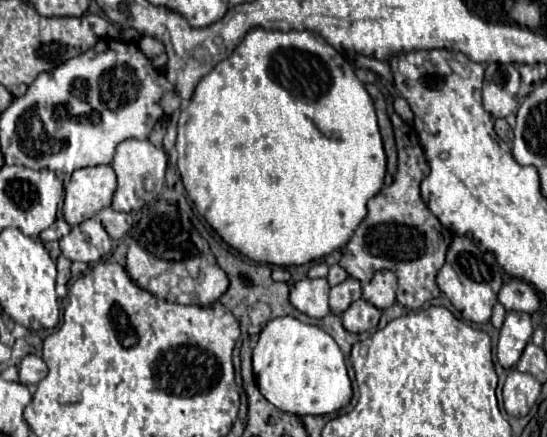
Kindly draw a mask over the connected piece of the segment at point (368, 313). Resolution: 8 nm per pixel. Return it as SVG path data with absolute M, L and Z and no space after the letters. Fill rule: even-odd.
M360 298L360 300L356 300L356 304L352 304L352 308L348 308L348 312L342 312L340 318L348 332L360 334L360 332L374 330L378 326L380 310Z

